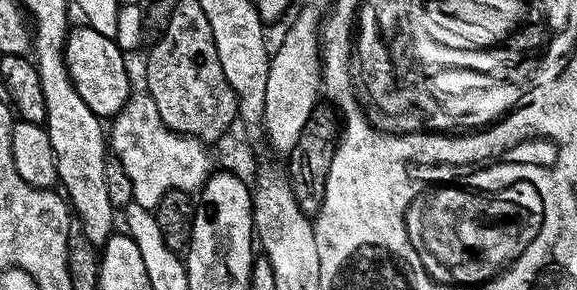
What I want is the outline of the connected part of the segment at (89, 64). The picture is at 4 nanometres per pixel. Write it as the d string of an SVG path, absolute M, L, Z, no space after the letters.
M79 24L66 35L66 67L68 76L80 92L80 100L92 108L92 112L103 120L113 119L121 112L130 99L130 74L126 71L127 55L119 48L113 38L101 35L87 24Z

